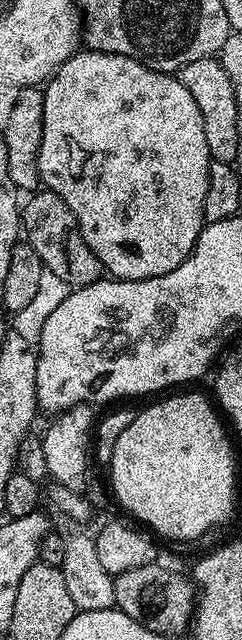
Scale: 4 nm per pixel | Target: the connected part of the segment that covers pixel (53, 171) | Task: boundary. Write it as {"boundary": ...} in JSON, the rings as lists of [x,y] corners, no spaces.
{"boundary":[[[81,50],[71,56],[45,83],[43,93],[43,132],[39,146],[40,181],[47,191],[58,194],[76,215],[82,238],[98,258],[101,269],[117,280],[145,280],[170,274],[170,270],[178,267],[195,248],[200,231],[205,226],[202,202],[206,202],[208,165],[213,158],[208,153],[206,130],[202,126],[202,114],[198,111],[198,102],[194,102],[194,94],[190,94],[190,90],[186,90],[186,86],[175,75],[155,72],[153,68],[148,68],[129,56],[115,56],[91,50]]]}

